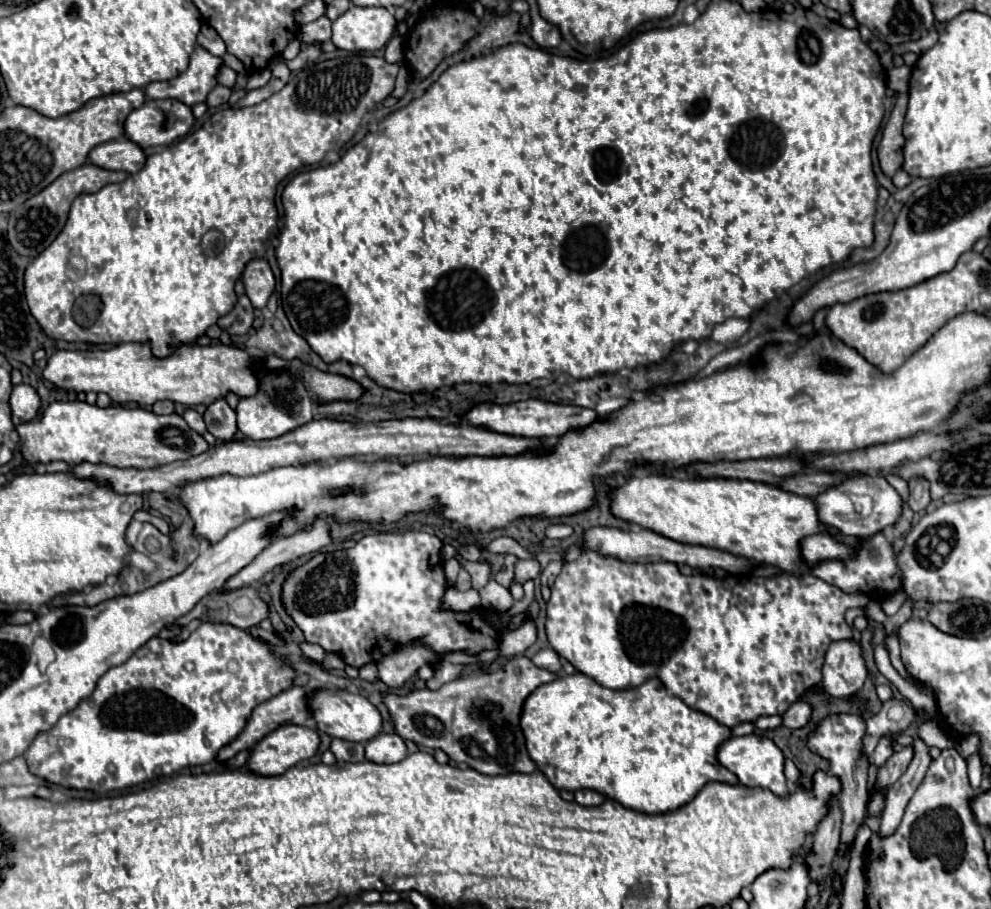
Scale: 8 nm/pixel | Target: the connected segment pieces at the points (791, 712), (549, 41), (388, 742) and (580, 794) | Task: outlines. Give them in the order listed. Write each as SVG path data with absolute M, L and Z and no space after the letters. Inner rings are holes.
M797 700L793 706L789 706L789 710L781 718L787 728L801 728L811 718L811 706L803 700Z
M535 4L531 6L531 16L533 16L533 28L531 28L531 36L533 40L541 46L541 48L555 48L561 44L561 32L557 26L553 26L551 22L547 22L545 18L539 16Z
M377 734L364 749L365 759L375 764L395 764L407 756L405 742L395 734Z
M577 790L575 800L581 806L599 806L601 802L605 802L605 796L601 792L595 792L595 790Z

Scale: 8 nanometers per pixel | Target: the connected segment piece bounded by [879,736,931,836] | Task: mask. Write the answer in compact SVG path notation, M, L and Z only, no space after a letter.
M919 736L913 738L913 750L915 750L915 756L913 756L909 768L893 784L893 788L887 794L887 806L881 816L881 828L879 828L879 834L883 834L883 836L895 832L895 828L899 826L899 822L903 818L905 806L909 804L909 800L917 792L917 788L921 786L921 782L925 780L925 774L929 770L929 764L931 764L929 746Z

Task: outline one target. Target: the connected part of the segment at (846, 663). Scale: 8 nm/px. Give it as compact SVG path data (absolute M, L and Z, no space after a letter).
M857 640L831 642L823 664L823 688L833 698L845 698L863 688L867 666Z

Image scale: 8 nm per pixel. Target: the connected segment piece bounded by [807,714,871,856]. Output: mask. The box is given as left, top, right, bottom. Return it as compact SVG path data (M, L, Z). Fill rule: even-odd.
M839 714L839 720L821 720L815 730L807 738L807 748L829 762L829 770L841 780L843 790L839 796L843 824L841 824L841 844L839 854L847 856L851 844L855 842L857 830L863 824L865 802L867 802L867 772L869 772L869 756L863 752L865 738L865 720L861 714Z

